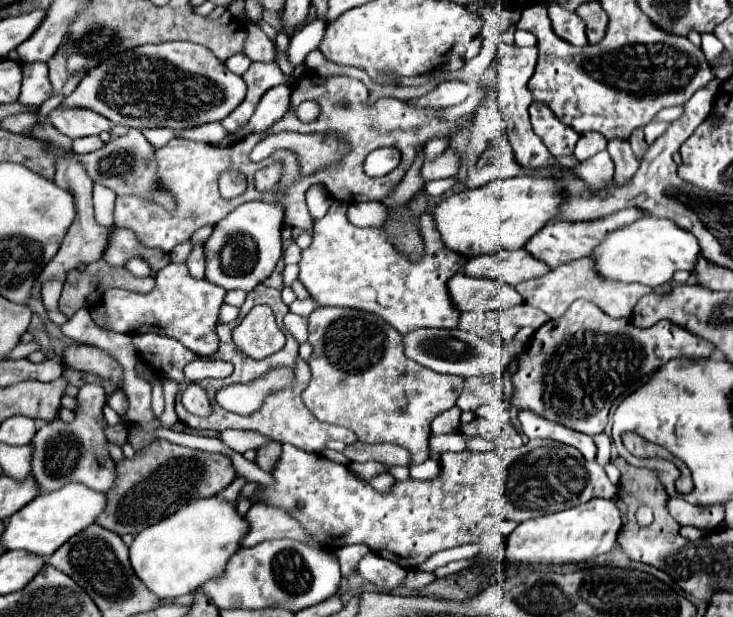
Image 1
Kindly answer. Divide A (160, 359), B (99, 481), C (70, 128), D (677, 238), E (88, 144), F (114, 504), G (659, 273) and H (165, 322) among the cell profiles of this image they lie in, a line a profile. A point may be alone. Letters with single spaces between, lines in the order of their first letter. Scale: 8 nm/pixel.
A
B
C
D G
E
F
H

